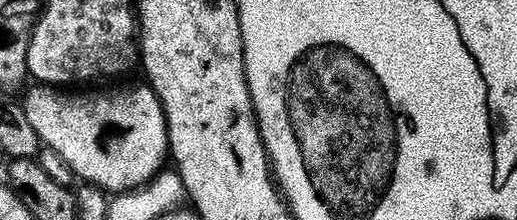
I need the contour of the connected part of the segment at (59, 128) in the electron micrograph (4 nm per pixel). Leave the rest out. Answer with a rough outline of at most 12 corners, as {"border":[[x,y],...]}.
{"border":[[32,85],[41,144],[84,183],[119,193],[165,166],[151,86],[67,95]]}

